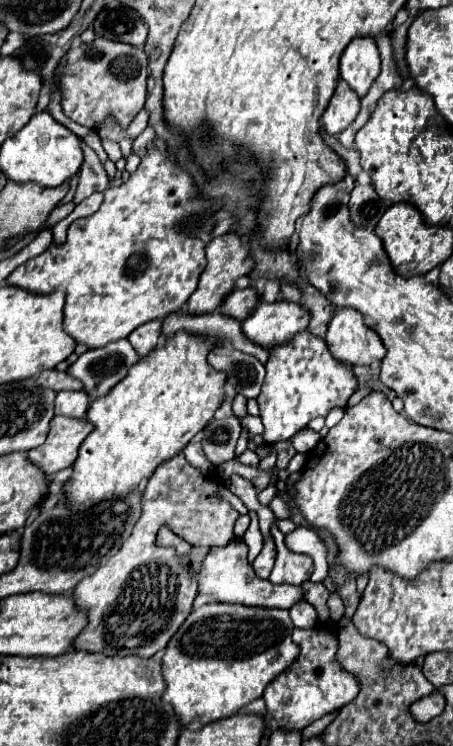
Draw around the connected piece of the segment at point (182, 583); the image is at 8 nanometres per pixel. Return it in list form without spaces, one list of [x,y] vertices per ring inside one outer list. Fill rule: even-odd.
[[[182,452],[156,468],[146,484],[142,516],[130,538],[104,566],[84,578],[74,590],[76,604],[82,610],[88,610],[90,618],[86,630],[74,642],[76,650],[152,658],[168,646],[168,640],[192,610],[192,602],[198,594],[194,574],[200,572],[204,556],[212,548],[226,546],[234,540],[232,526],[238,512],[218,494],[218,480],[222,482],[218,472],[216,476],[200,472],[186,462]],[[162,526],[168,526],[176,536],[192,546],[188,552],[188,566],[178,562],[174,548],[166,548],[156,542],[156,534]]]

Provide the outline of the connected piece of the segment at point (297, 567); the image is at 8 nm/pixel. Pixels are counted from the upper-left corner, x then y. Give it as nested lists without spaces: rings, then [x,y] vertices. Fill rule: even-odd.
[[[276,523],[272,524],[270,533],[277,548],[276,564],[270,574],[270,582],[272,584],[302,584],[304,580],[308,580],[314,570],[312,558],[290,552],[284,544],[284,534],[278,529]]]

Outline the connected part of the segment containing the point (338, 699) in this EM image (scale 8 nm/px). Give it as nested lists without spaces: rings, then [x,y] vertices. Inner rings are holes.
[[[296,628],[292,634],[294,642],[300,644],[300,656],[292,664],[292,668],[284,670],[272,684],[268,684],[264,692],[268,714],[280,722],[280,728],[286,730],[302,730],[310,726],[314,720],[330,714],[332,710],[342,708],[352,702],[358,694],[358,680],[350,672],[344,672],[340,662],[336,660],[338,652],[338,634],[328,628]]]

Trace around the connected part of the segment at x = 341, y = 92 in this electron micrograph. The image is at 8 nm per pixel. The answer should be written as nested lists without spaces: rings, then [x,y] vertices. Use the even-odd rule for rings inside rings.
[[[338,80],[334,96],[326,112],[322,114],[324,130],[328,134],[338,136],[344,128],[348,128],[354,122],[358,112],[360,112],[360,98],[356,96],[356,92],[352,92],[352,88],[348,88],[348,84],[344,84],[344,80]]]

